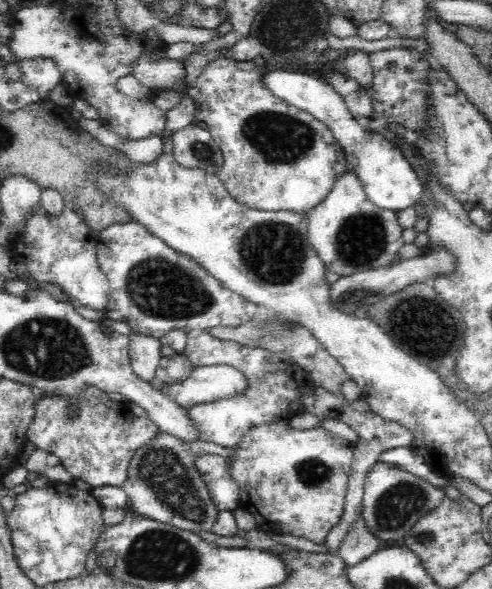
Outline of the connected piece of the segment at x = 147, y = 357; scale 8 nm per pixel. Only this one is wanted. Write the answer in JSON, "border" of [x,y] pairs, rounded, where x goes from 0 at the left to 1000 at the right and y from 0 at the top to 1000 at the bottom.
{"border":[[[266,564],[262,574],[262,599],[268,625],[280,642],[305,649],[315,638],[323,611],[331,606],[325,591],[329,584],[309,569]]]}

